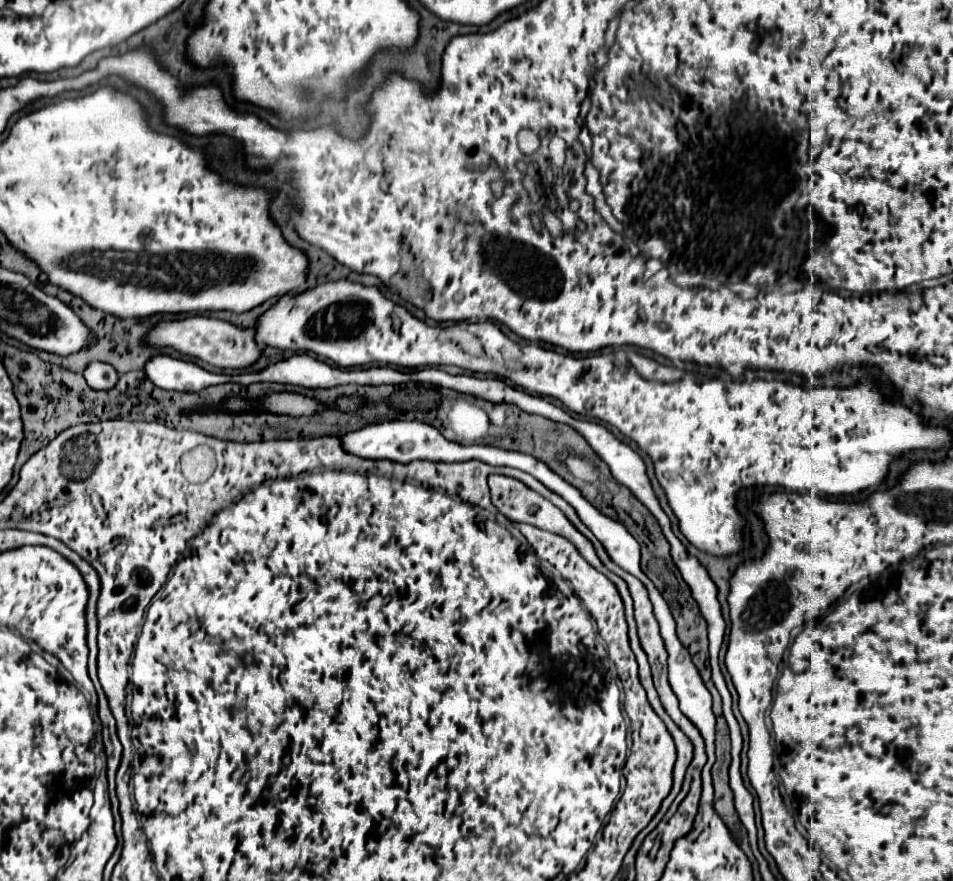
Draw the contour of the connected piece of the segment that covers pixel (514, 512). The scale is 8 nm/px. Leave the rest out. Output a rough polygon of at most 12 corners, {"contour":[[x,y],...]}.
{"contour":[[489,475],[495,505],[511,521],[561,535],[617,585],[627,583],[599,561],[591,541],[551,501],[511,477]]}

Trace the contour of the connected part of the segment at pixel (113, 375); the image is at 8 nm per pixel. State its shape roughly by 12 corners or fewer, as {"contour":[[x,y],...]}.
{"contour":[[91,363],[85,379],[93,389],[111,389],[117,371],[107,363]]}

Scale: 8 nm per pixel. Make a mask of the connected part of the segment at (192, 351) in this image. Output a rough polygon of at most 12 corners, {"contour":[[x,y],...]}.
{"contour":[[211,317],[163,321],[147,335],[221,369],[263,353],[255,329]]}

